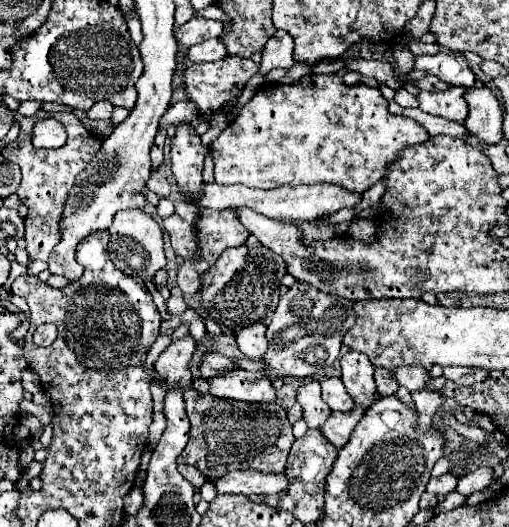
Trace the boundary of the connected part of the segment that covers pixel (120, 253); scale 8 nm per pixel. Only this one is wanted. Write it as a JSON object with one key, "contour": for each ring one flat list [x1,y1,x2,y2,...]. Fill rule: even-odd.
{"contour":[[140,208,116,212,112,228,108,228,108,232,110,232,110,244,108,244,110,258,112,258,114,266,118,270,122,270,126,276,146,280,146,278,152,278,160,268,166,266,160,226,156,224,156,220,150,214,142,212]]}

